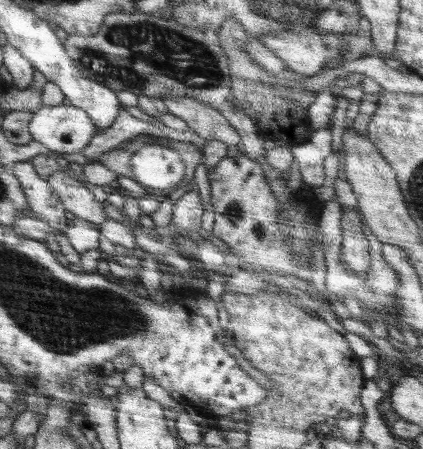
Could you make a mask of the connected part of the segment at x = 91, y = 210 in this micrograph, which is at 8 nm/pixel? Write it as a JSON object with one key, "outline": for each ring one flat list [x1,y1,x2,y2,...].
{"outline":[[56,171,45,179,48,186,60,198,66,210,71,211,78,219,84,219,98,226,105,222,106,212,94,198,94,194,76,178,69,177,64,171]]}

